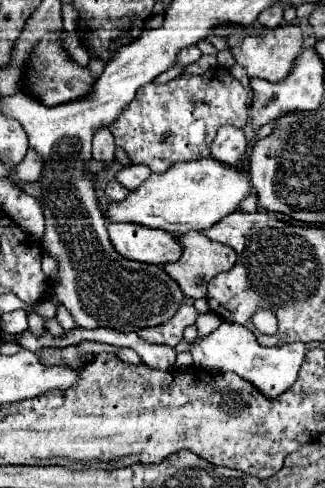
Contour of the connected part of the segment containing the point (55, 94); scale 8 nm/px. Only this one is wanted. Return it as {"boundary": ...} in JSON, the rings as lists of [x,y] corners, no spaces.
{"boundary":[[[46,34],[42,40],[38,40],[38,44],[28,54],[28,62],[24,66],[20,82],[20,90],[24,94],[32,96],[34,100],[42,100],[42,104],[46,106],[58,106],[58,104],[68,104],[72,100],[80,100],[88,92],[92,92],[92,84],[96,82],[96,78],[90,74],[90,68],[78,66],[68,56],[68,52],[64,52],[60,42],[62,36],[58,34]]]}

